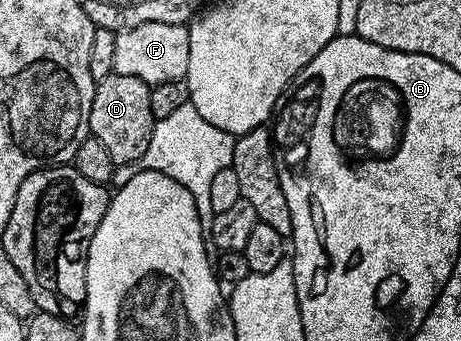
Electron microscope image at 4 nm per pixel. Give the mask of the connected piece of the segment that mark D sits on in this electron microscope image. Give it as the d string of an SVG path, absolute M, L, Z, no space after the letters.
M112 71L95 86L93 107L89 111L90 136L101 139L101 144L109 151L109 159L113 159L116 167L141 159L149 147L156 123L153 107L149 107L150 98L151 86L133 75Z

